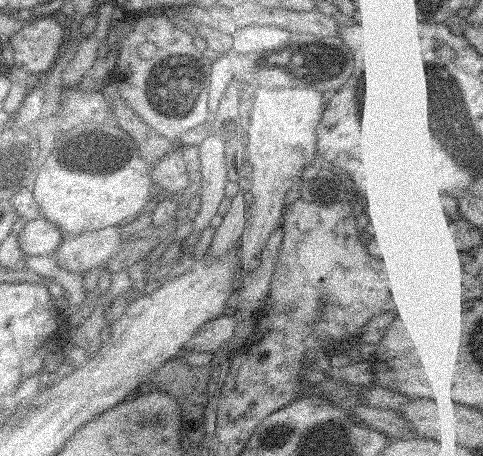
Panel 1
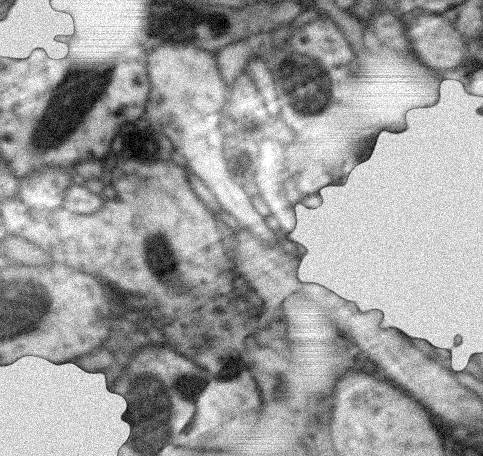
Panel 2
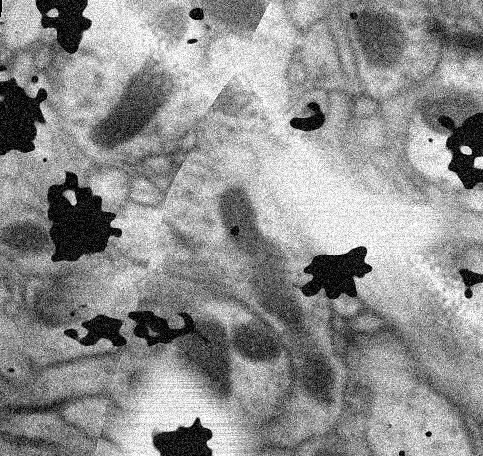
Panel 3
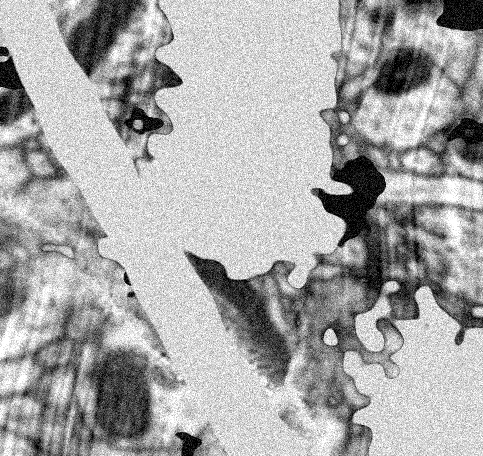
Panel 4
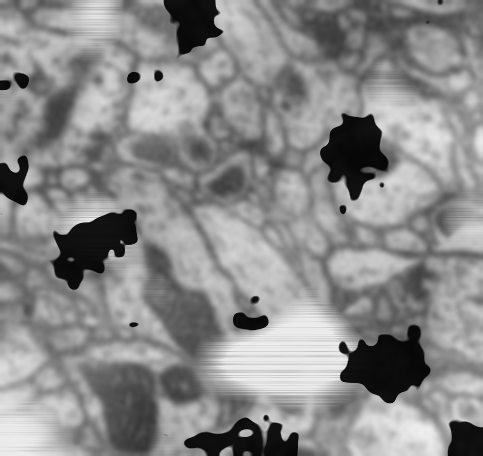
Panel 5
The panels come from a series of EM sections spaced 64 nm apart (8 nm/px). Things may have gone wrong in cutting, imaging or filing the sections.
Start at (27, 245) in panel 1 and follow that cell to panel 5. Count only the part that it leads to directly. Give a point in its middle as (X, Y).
(405, 240)

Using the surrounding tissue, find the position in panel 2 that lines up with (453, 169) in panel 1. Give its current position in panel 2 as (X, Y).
(81, 132)

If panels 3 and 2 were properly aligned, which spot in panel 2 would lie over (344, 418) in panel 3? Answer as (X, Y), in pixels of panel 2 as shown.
(311, 428)

